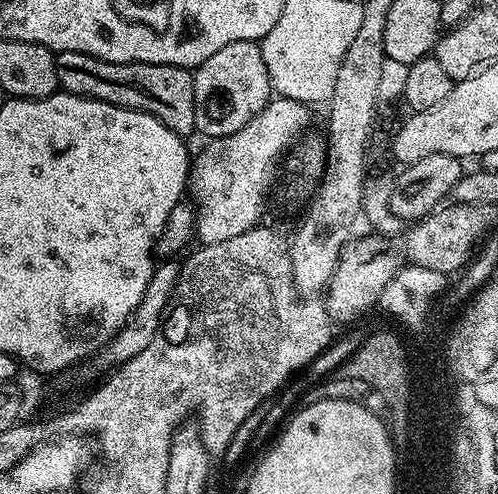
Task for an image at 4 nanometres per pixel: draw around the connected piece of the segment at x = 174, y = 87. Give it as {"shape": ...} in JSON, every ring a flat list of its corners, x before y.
{"shape":[[61,51,56,55,56,68,60,87,70,95,84,95,113,103,119,107,129,107,135,111,145,111,174,133,185,137,195,132,195,93,193,72,187,67,158,65,157,63,115,63,90,57,86,53]]}

